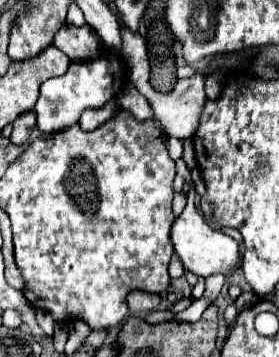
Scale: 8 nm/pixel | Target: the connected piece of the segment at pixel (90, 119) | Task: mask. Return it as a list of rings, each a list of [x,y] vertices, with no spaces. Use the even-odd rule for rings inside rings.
[[[115,99],[109,101],[107,105],[99,107],[99,109],[87,109],[87,113],[83,113],[83,117],[79,119],[79,125],[83,131],[93,131],[99,125],[103,125],[105,121],[109,121],[111,117],[115,117],[117,109],[119,109],[119,105]]]

